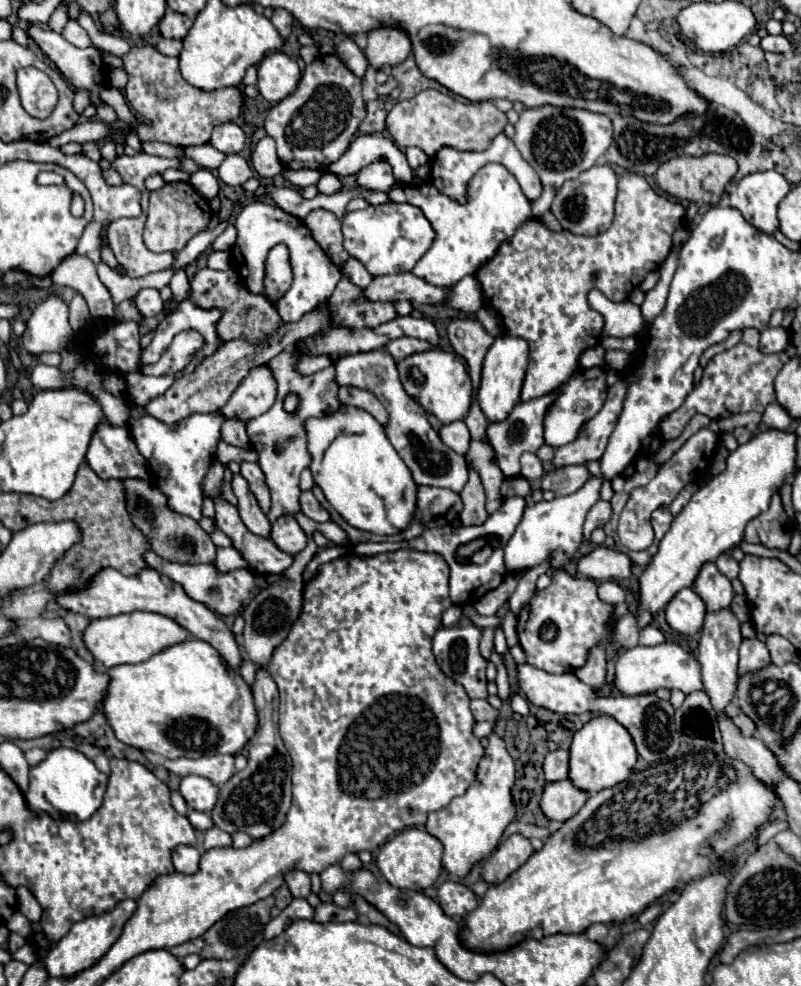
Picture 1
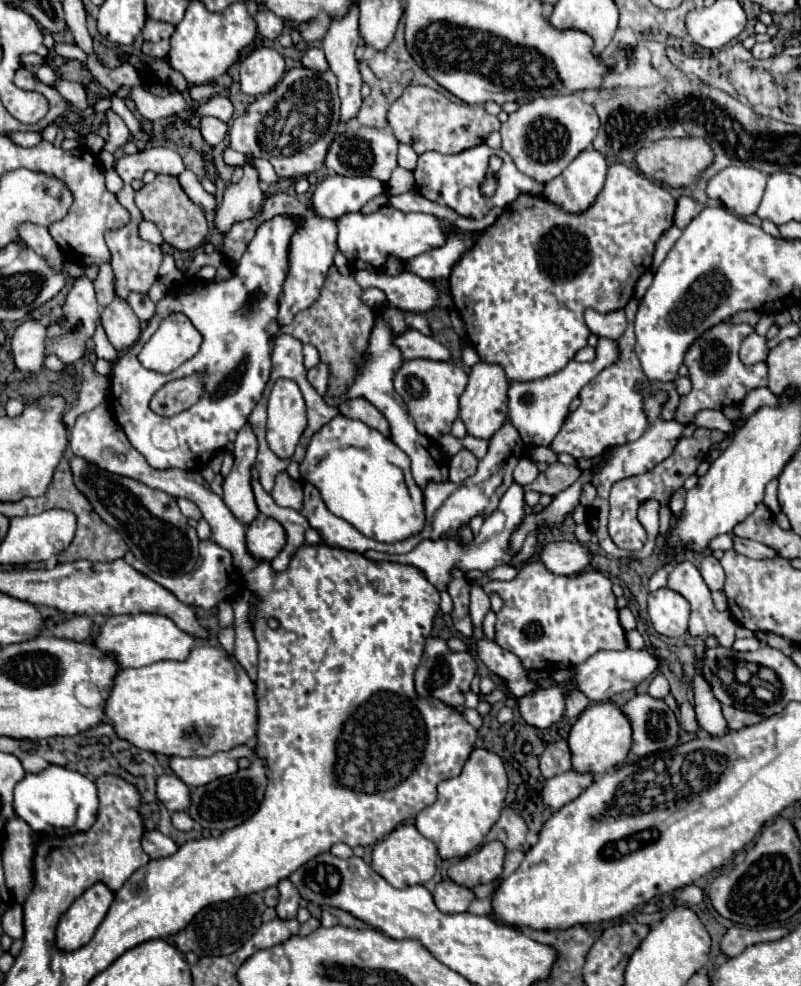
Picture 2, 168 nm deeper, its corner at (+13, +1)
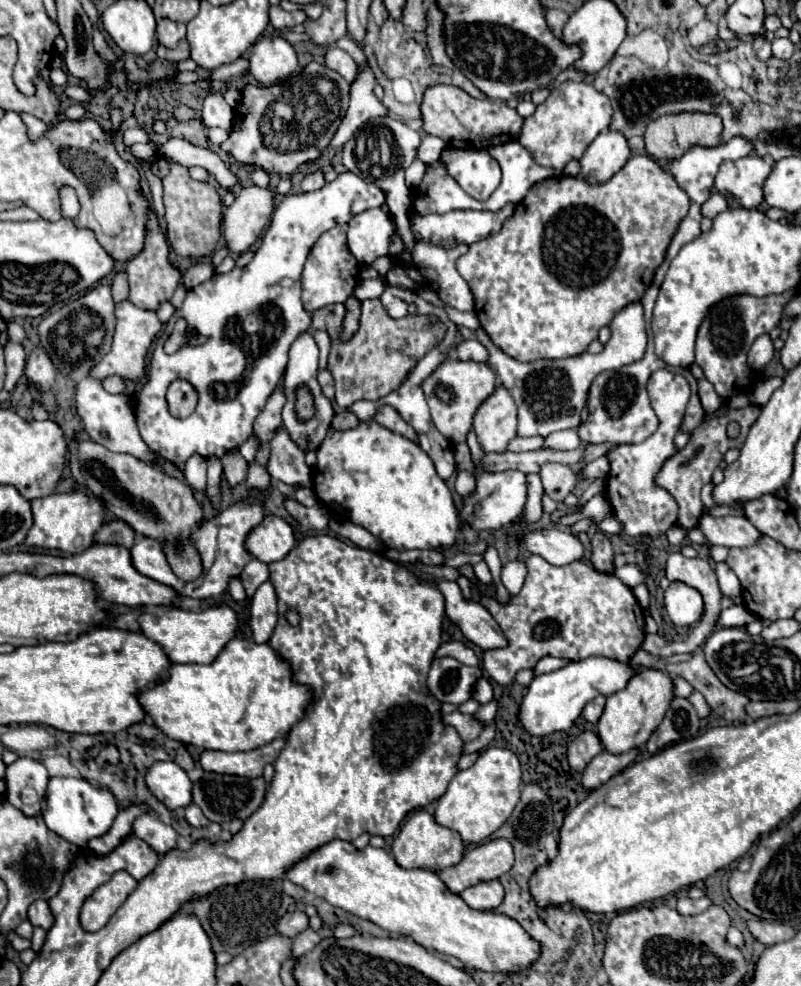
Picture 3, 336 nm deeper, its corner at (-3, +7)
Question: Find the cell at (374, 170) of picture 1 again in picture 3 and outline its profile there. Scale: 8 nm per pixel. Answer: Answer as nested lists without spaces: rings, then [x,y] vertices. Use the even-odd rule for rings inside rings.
[[[350,171],[340,173],[332,183],[326,183],[318,191],[286,195],[272,215],[270,227],[262,237],[262,245],[256,249],[252,261],[244,269],[232,269],[226,275],[216,273],[208,281],[188,291],[182,307],[174,312],[158,337],[150,359],[148,381],[142,383],[140,393],[136,395],[138,429],[142,439],[154,453],[168,461],[188,461],[196,453],[206,459],[222,457],[224,453],[238,449],[246,439],[252,437],[252,425],[256,417],[282,381],[292,341],[296,341],[300,333],[310,329],[310,313],[304,311],[300,301],[300,275],[314,241],[324,231],[332,229],[334,223],[348,223],[354,215],[372,207],[380,207],[384,201],[386,193],[378,185],[366,183]],[[180,317],[184,317],[188,325],[192,325],[192,329],[196,329],[200,335],[208,337],[208,341],[202,347],[188,347],[180,349],[174,355],[168,355],[164,353],[164,341],[170,336],[170,331],[173,331],[175,322]],[[174,379],[190,381],[200,395],[196,411],[186,419],[174,419],[166,405],[166,389]]]

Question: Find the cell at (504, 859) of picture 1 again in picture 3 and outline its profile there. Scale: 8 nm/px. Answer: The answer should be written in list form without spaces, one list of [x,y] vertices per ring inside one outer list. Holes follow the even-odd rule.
[[[494,839],[494,841],[488,841],[484,845],[474,847],[472,851],[468,851],[462,857],[462,861],[458,865],[452,865],[448,869],[442,869],[438,875],[448,885],[448,889],[452,889],[452,893],[462,893],[466,887],[472,887],[476,883],[498,879],[500,875],[508,873],[512,869],[512,865],[514,865],[514,849],[512,849],[512,843],[506,841],[506,839]]]

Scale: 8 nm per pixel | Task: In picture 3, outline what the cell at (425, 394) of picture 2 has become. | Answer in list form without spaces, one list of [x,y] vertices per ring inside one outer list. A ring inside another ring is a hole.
[[[442,361],[432,375],[428,375],[422,383],[422,391],[426,395],[426,401],[430,405],[432,421],[436,429],[448,437],[448,441],[462,443],[466,441],[468,431],[472,429],[472,417],[478,409],[478,405],[494,391],[496,387],[496,373],[486,363],[474,363],[474,361]]]

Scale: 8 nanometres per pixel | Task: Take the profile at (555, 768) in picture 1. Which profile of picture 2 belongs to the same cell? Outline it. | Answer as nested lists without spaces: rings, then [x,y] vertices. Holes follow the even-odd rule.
[[[562,739],[558,743],[552,743],[544,749],[542,757],[540,757],[540,771],[546,779],[568,771],[572,767],[572,755],[570,755],[570,747],[568,743]]]

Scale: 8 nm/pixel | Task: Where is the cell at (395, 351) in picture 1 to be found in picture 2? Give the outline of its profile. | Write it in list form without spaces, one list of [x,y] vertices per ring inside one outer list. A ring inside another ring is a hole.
[[[408,329],[404,335],[396,339],[396,345],[400,347],[404,359],[432,359],[432,361],[450,361],[452,353],[448,347],[438,343],[432,337],[422,335],[416,329]]]

